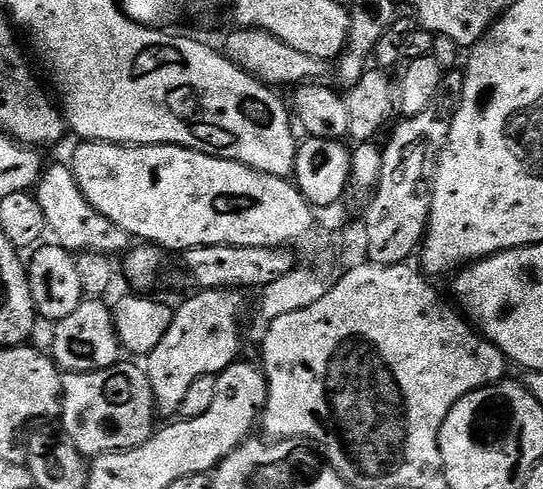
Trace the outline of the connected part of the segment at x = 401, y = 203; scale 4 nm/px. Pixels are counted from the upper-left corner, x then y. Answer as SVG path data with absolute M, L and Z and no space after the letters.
M445 70L440 76L436 95L426 109L417 115L401 118L392 136L378 155L376 186L371 192L368 212L362 215L366 225L369 260L378 265L408 263L421 250L428 223L432 186L440 155L448 144L460 94L464 91L464 71Z

